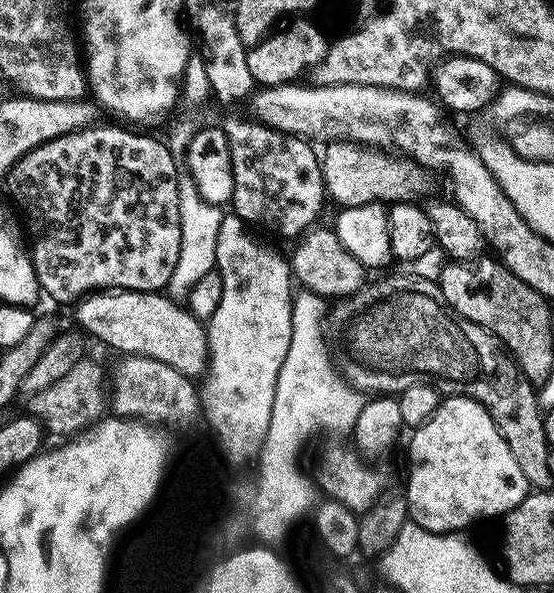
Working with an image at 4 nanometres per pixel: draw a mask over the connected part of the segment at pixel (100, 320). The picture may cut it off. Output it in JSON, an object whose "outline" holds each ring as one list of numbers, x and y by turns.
{"outline":[[102,289,91,293,77,304,78,323,88,335,95,335,102,343,116,347,132,355,147,355,150,359,164,361,172,365,181,375,187,377,201,376,207,368,206,330,203,320,199,319,181,302,175,301,166,293,157,291,123,291,121,289]]}

